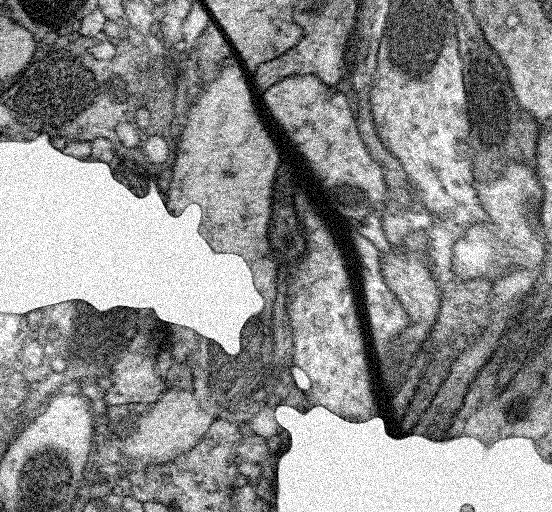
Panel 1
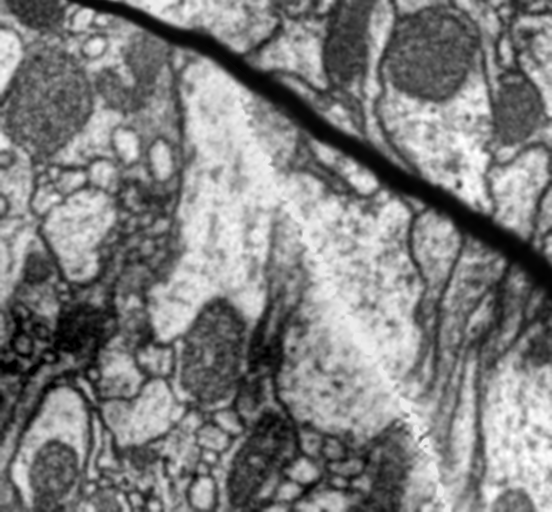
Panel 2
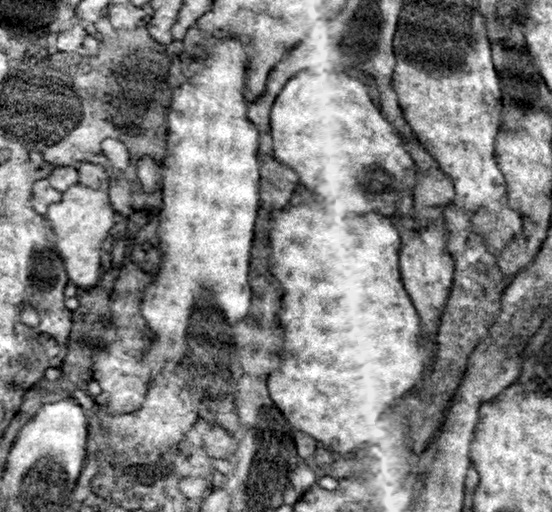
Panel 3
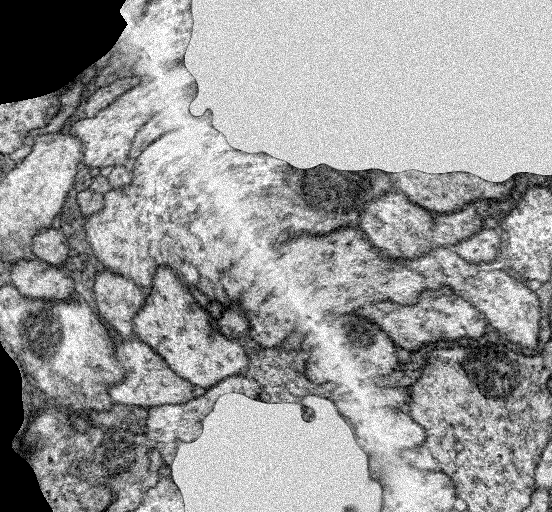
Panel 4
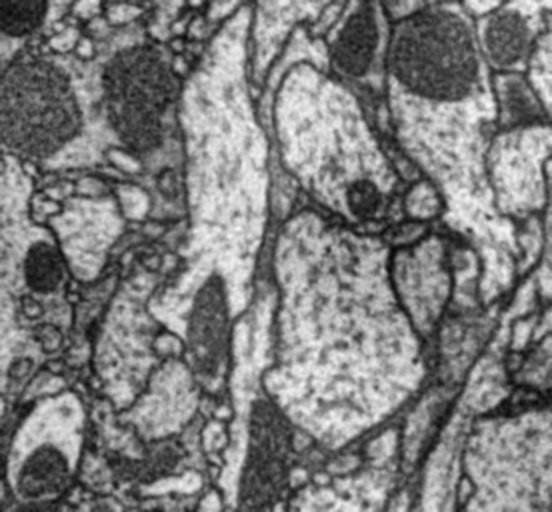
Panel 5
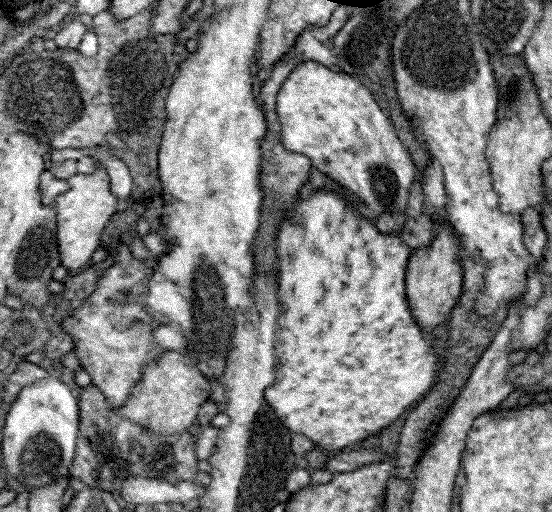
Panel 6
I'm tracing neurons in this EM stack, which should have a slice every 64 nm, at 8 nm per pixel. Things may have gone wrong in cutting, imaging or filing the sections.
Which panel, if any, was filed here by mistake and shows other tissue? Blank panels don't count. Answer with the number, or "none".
4

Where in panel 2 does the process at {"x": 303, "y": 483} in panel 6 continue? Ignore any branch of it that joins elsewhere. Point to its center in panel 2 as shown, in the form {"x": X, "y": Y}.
{"x": 306, "y": 473}

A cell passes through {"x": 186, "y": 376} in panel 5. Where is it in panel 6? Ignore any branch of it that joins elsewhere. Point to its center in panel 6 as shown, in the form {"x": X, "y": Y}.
{"x": 169, "y": 399}

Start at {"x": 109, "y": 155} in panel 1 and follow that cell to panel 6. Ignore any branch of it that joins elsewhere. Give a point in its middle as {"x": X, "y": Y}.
{"x": 85, "y": 165}

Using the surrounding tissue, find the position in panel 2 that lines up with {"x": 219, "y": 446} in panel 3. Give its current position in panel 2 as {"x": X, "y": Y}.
{"x": 206, "y": 434}

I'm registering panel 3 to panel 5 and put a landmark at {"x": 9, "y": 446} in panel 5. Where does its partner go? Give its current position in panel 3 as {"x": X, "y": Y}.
{"x": 10, "y": 449}

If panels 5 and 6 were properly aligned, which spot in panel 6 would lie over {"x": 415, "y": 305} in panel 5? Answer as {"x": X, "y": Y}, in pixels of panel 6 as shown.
{"x": 426, "y": 313}

